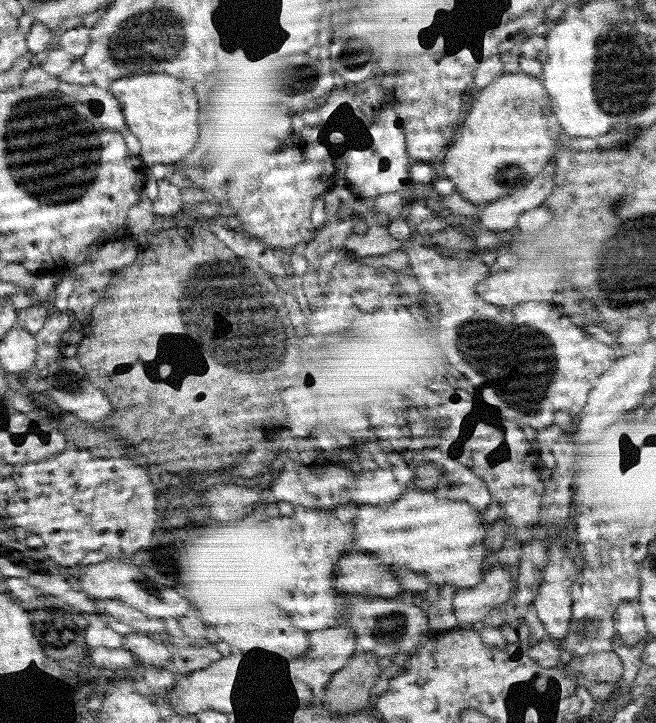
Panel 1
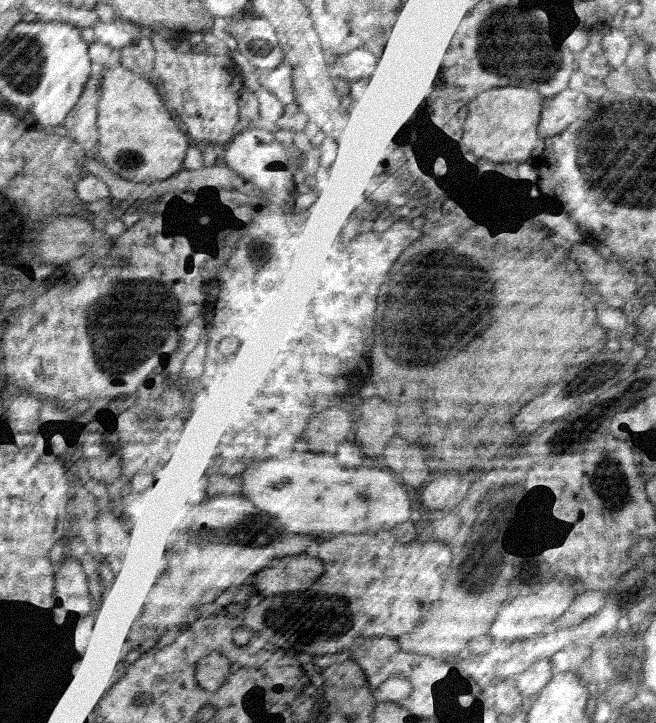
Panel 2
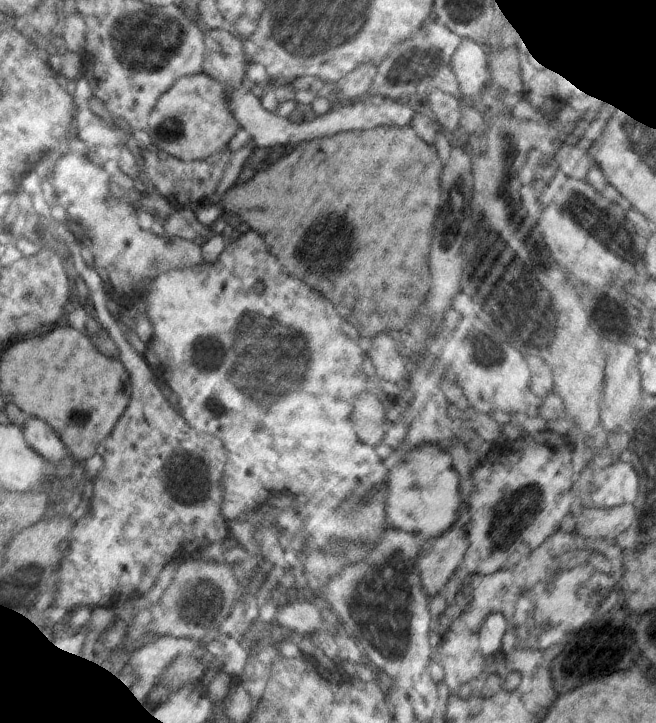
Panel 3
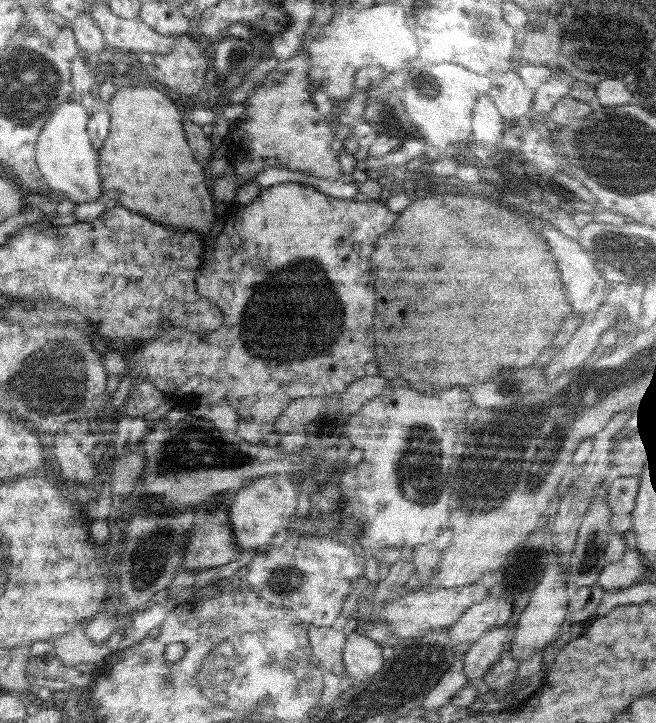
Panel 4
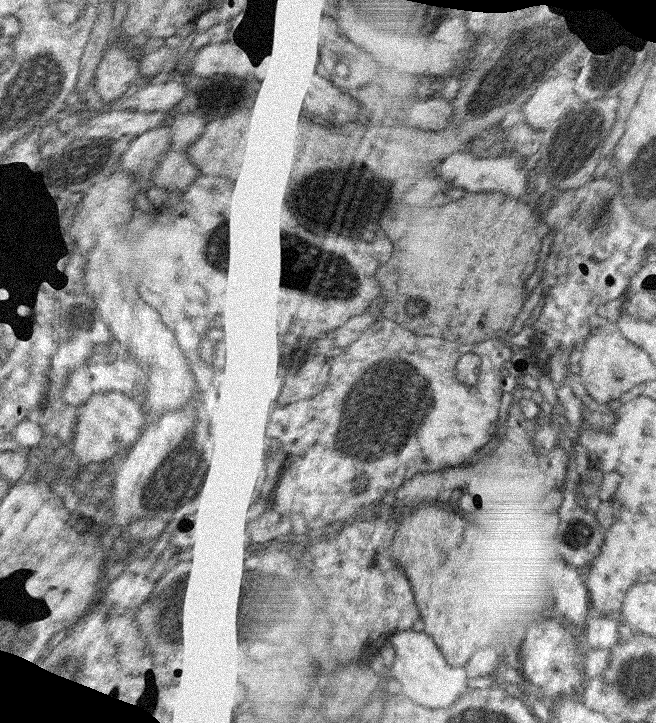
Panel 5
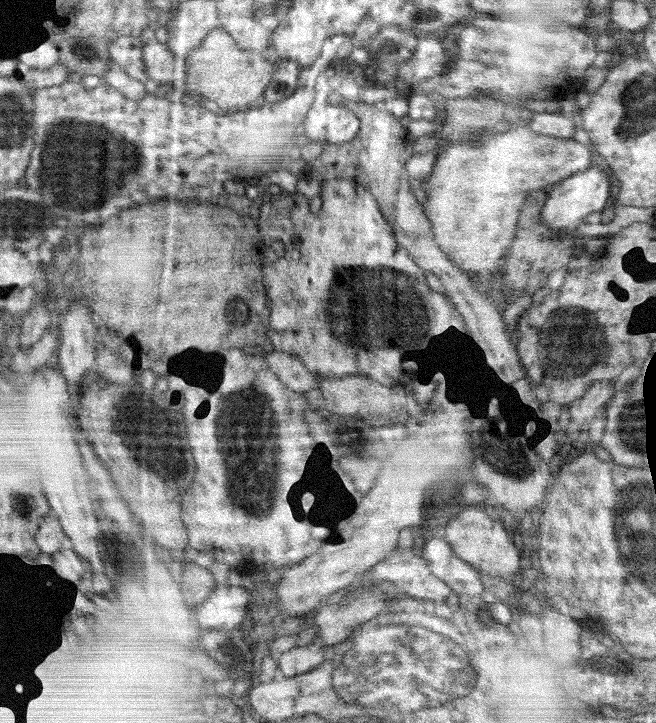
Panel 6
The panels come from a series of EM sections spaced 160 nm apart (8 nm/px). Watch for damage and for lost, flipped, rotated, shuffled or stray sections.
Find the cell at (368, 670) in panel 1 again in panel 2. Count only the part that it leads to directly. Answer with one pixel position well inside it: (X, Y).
(344, 688)

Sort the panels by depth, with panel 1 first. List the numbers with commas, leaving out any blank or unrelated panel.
1, 2, 3, 4, 5, 6

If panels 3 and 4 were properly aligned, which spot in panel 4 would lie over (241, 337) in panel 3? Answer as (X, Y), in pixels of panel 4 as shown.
(304, 275)

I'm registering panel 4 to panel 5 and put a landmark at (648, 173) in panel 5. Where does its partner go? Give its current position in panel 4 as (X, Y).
(621, 168)

